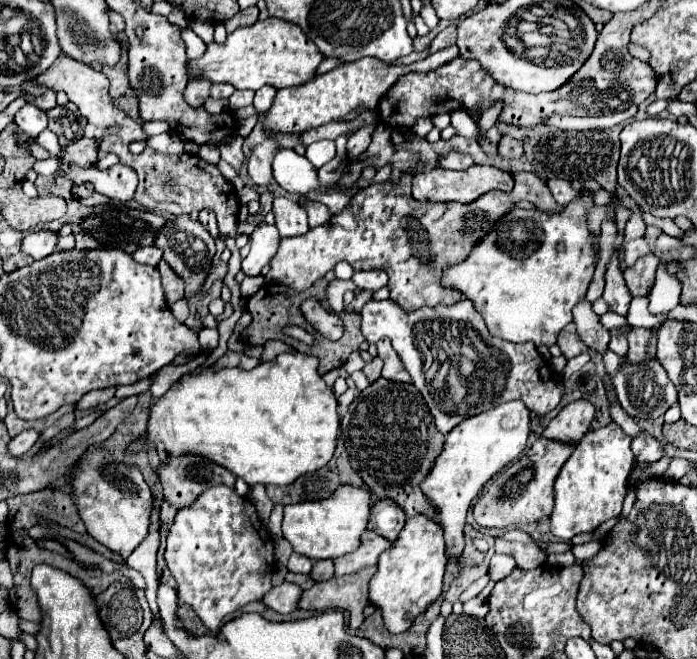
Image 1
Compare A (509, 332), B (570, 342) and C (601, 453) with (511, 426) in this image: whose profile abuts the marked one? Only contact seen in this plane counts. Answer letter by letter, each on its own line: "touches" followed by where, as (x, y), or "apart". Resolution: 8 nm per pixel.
A: apart
B: apart
C: apart

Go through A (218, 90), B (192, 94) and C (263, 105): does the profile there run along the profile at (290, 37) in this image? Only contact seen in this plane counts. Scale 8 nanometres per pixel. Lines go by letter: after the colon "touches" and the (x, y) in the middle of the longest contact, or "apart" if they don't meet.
A: touches (226, 82)
B: touches (202, 77)
C: touches (268, 85)

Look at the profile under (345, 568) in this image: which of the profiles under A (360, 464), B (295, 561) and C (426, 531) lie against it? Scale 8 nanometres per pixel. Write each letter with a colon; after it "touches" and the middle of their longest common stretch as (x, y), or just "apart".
A: apart
B: apart
C: touches (383, 552)

